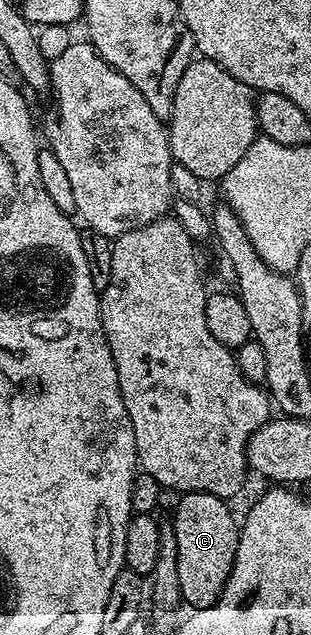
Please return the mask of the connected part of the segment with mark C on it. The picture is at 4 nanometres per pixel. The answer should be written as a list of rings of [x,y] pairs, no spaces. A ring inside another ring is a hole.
[[[191,492],[181,494],[178,499],[171,525],[175,532],[181,600],[186,607],[202,610],[219,600],[231,576],[237,551],[239,522],[233,519],[229,511],[230,503],[214,494]]]

